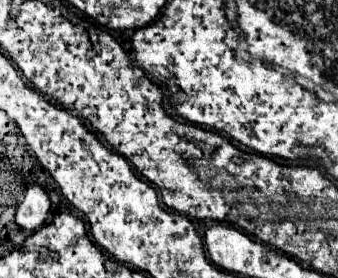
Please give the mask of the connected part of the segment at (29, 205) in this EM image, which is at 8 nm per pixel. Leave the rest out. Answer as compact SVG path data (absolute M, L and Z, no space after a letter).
M34 184L26 190L24 202L18 206L16 224L24 230L36 230L46 224L50 212L50 198L42 186Z

